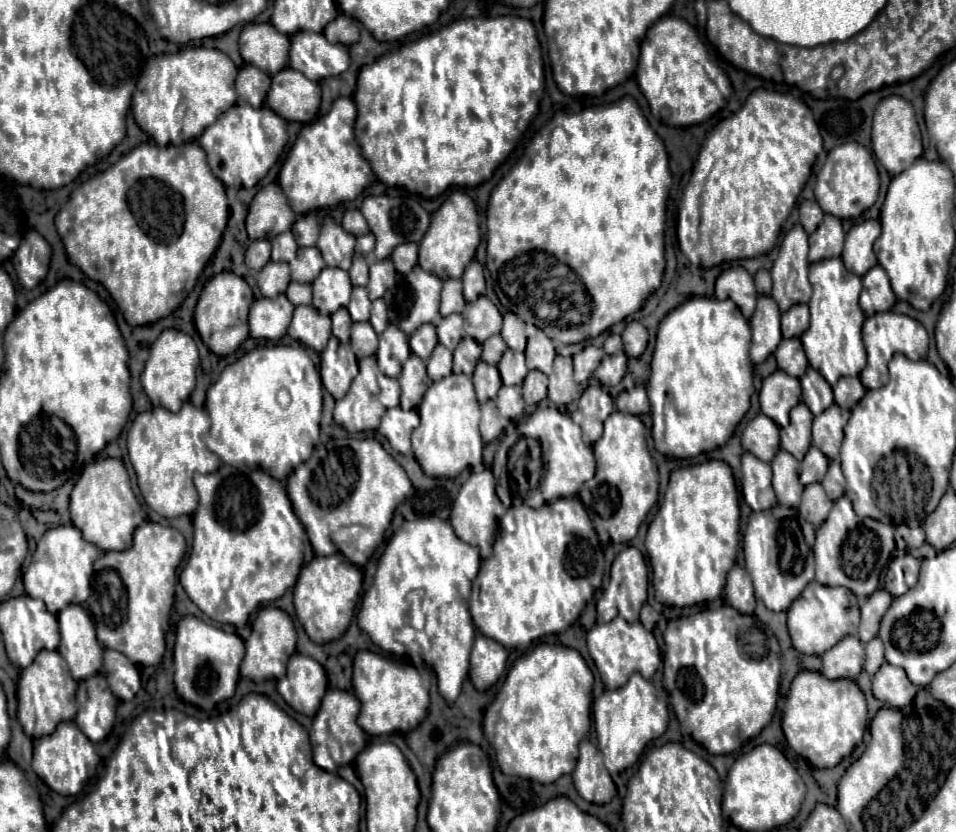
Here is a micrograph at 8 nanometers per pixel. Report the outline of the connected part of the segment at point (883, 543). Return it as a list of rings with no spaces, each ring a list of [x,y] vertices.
[[[841,496],[827,522],[817,528],[817,540],[813,546],[815,554],[815,580],[825,586],[849,588],[857,598],[865,598],[879,584],[879,574],[885,568],[891,552],[895,550],[893,526],[873,518],[861,518],[855,514],[853,504],[847,496]]]

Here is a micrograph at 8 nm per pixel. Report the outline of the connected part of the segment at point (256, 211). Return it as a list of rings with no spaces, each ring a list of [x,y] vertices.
[[[279,184],[261,188],[251,200],[247,214],[247,234],[251,240],[273,240],[277,234],[287,232],[295,222],[295,214]]]

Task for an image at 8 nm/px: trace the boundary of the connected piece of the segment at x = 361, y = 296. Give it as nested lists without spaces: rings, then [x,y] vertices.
[[[355,286],[351,294],[350,303],[347,310],[353,322],[367,321],[371,314],[371,300],[367,296],[367,288]]]

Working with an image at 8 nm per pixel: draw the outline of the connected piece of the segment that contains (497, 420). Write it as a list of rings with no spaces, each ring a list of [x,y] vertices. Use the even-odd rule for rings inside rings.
[[[487,402],[481,406],[481,424],[479,424],[479,430],[481,430],[481,438],[483,442],[491,442],[495,440],[505,428],[505,420],[501,418],[495,402]]]

